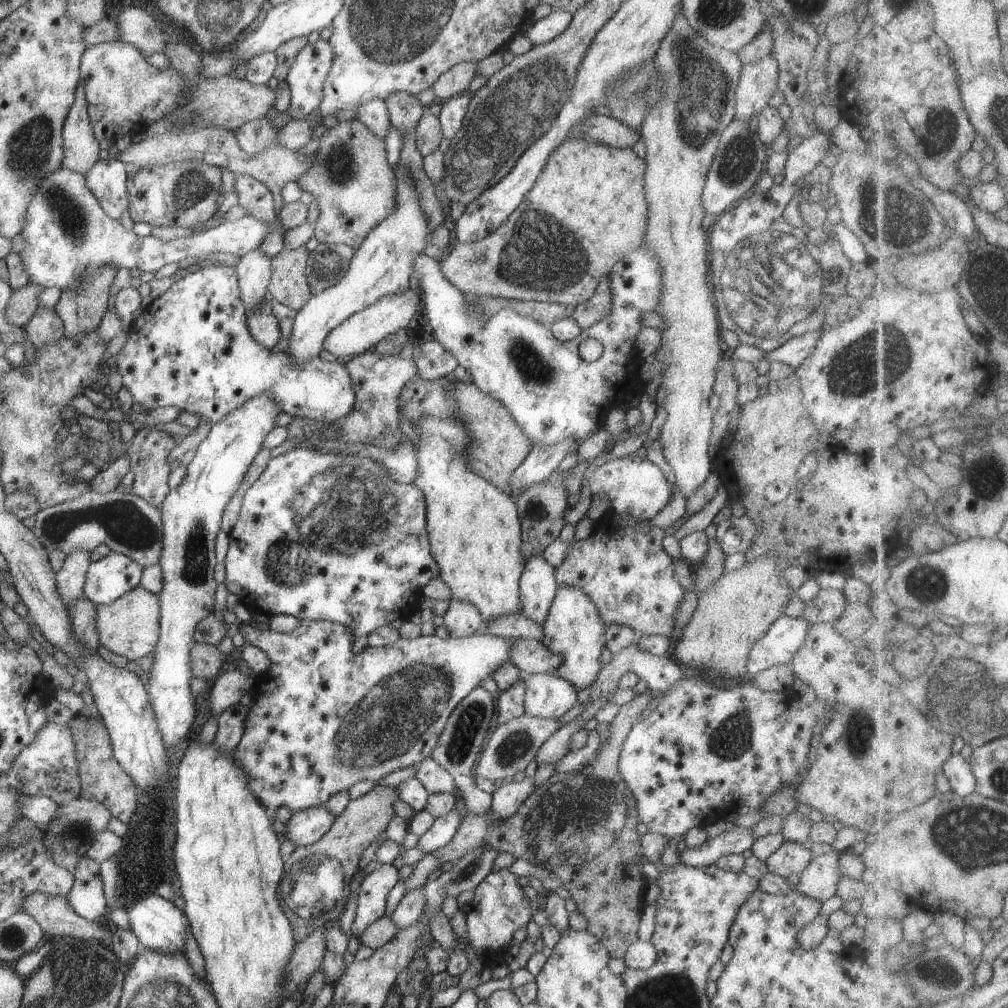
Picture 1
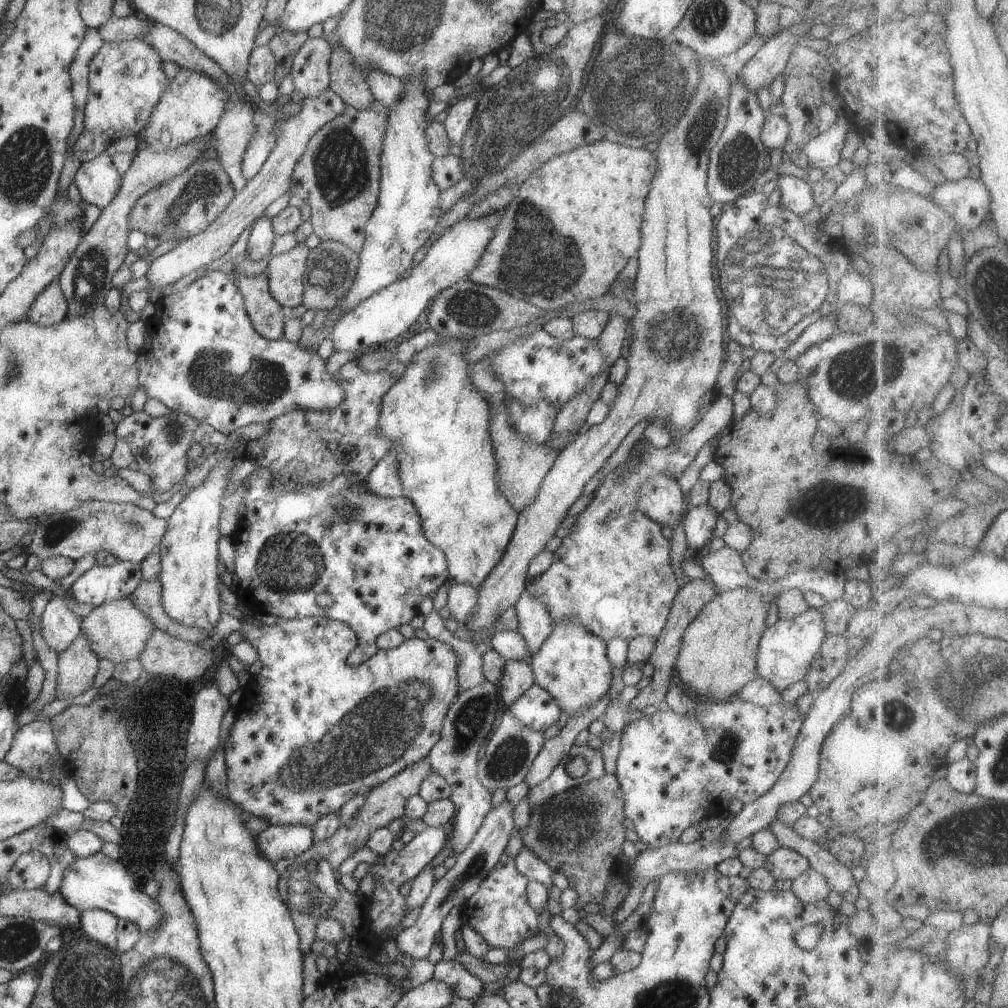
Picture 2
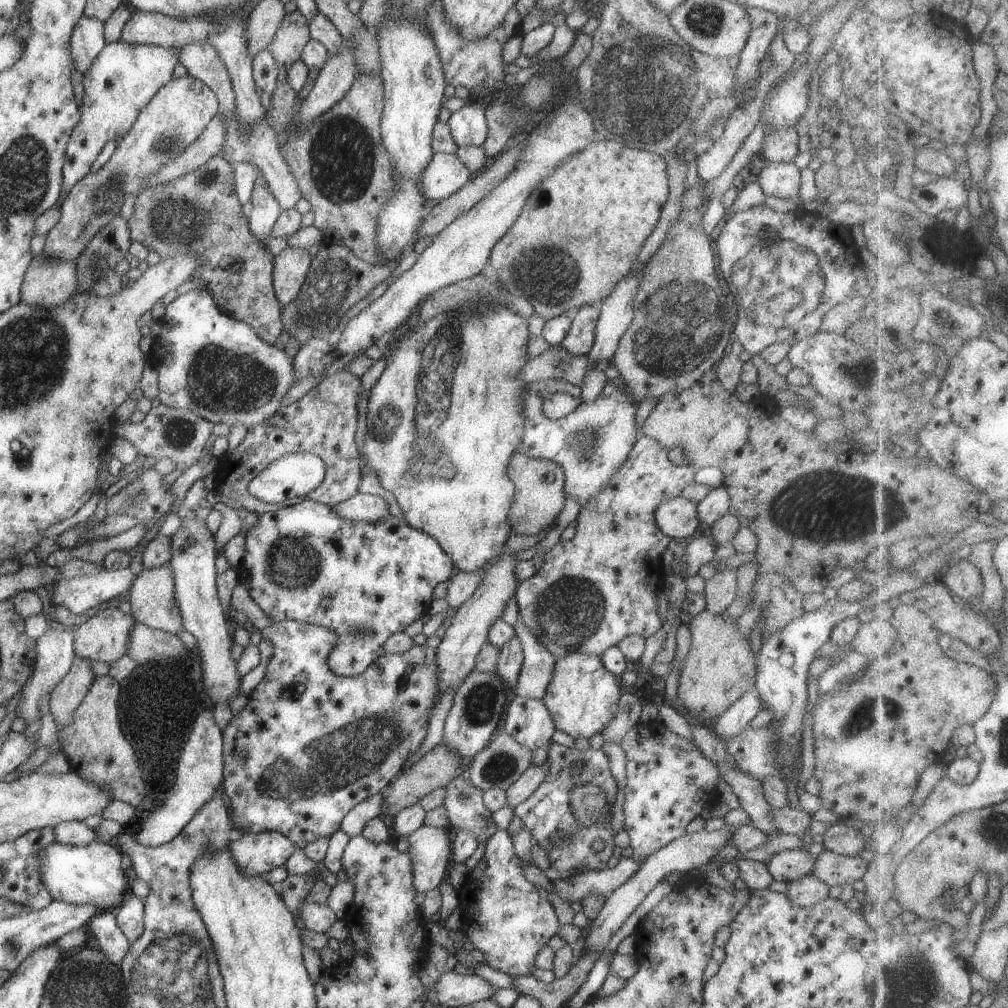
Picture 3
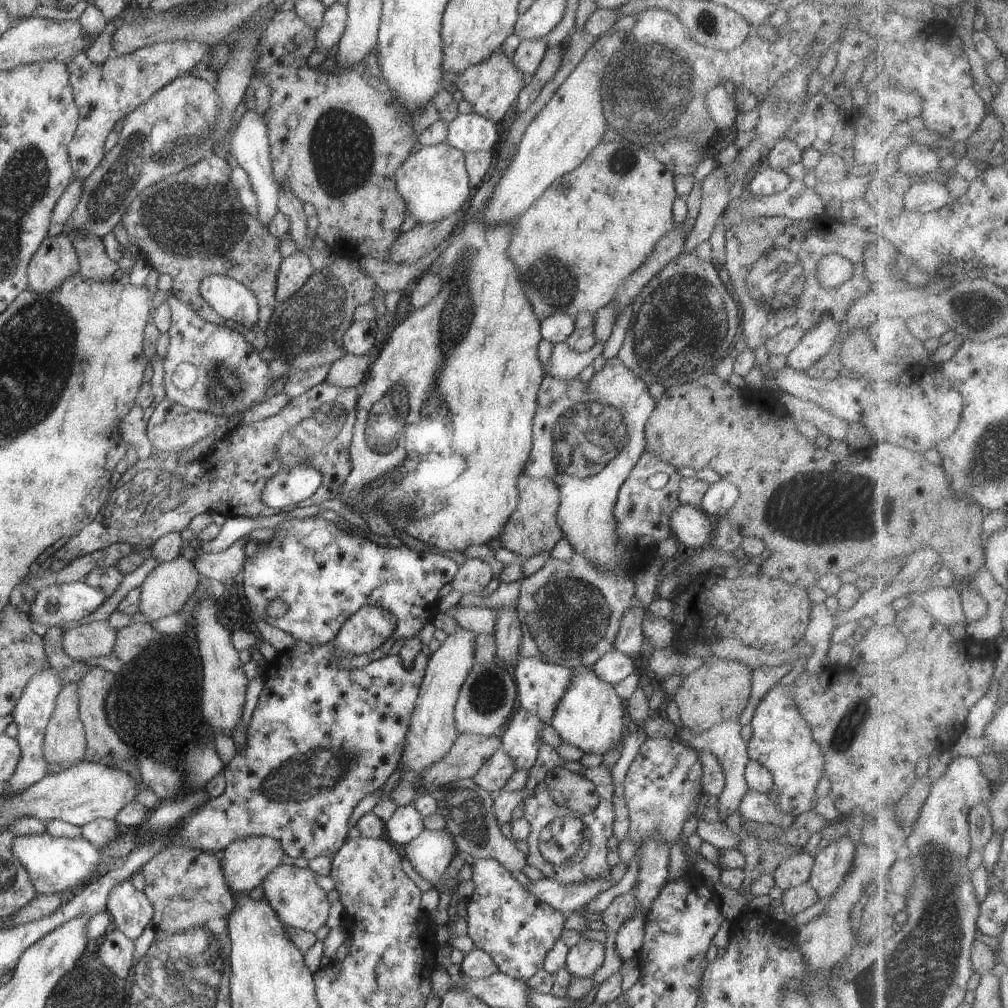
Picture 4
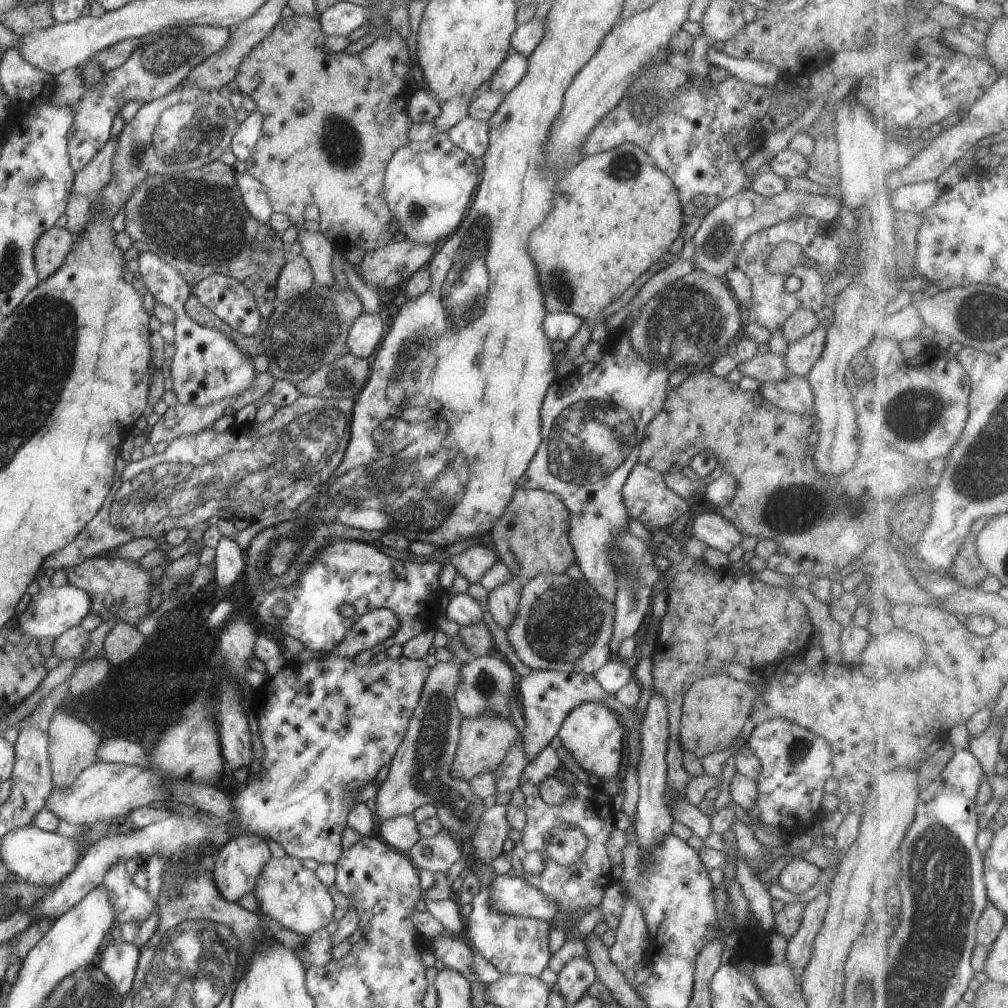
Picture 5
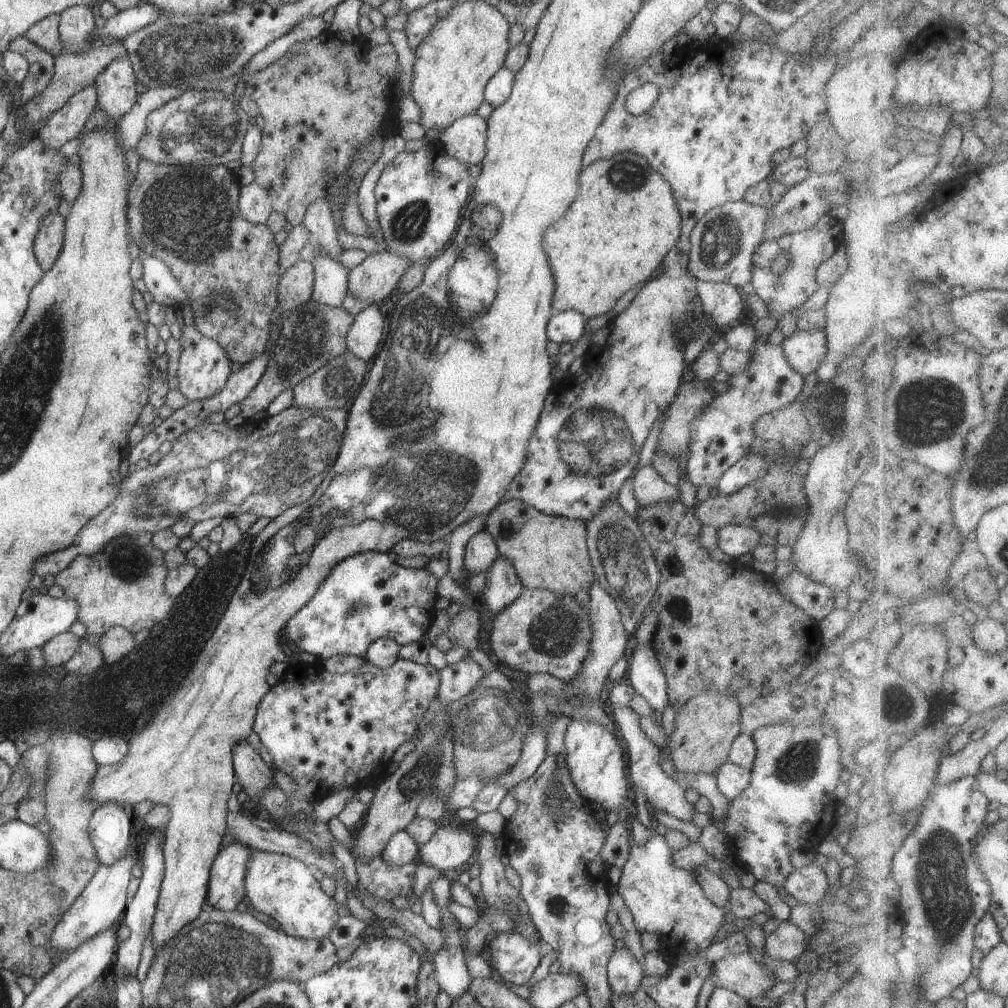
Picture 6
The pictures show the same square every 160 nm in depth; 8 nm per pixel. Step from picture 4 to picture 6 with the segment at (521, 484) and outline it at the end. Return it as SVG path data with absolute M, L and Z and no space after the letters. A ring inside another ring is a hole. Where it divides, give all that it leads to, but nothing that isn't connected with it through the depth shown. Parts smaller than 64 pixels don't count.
M518 499L502 500L486 517L484 530L492 535L499 554L512 563L525 588L546 589L558 596L575 597L580 590L588 591L595 581L595 576L599 576L596 565L591 562L587 547L587 530L580 519L550 516Z

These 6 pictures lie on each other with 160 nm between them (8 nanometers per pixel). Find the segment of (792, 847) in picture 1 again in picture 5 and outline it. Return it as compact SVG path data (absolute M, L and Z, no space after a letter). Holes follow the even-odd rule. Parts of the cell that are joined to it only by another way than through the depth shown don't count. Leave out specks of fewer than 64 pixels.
M796 857L783 868L776 880L784 890L802 894L819 879L823 879L821 869L806 859Z

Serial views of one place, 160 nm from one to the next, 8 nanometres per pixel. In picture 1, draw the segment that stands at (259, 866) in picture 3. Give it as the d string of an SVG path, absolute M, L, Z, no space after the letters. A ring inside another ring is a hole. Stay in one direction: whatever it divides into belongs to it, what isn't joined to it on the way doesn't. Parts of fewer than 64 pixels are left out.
M321 805L320 807L305 809L293 813L285 823L283 836L296 847L305 847L314 844L324 836L325 832L336 820L335 816Z

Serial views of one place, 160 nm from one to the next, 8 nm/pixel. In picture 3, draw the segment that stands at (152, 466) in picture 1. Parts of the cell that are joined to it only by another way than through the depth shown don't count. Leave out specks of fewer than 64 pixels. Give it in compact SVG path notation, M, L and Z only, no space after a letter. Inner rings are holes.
M160 403L145 415L140 423L114 422L114 436L130 441L137 448L138 454L144 455L150 461L169 458L181 472L188 470L200 459L206 442L212 438L213 423L191 410L175 409Z

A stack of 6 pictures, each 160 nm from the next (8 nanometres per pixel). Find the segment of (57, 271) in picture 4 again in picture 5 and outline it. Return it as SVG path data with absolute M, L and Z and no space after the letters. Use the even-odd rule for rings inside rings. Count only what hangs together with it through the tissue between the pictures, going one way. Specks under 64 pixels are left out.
M54 225L40 235L34 248L35 268L40 278L54 275L63 266L74 245L74 236L64 227Z

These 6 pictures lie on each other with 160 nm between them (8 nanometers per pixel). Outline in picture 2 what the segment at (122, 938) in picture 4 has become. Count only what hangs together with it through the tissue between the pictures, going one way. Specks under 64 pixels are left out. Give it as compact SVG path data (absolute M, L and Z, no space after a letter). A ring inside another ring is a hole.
M98 910L81 911L79 927L90 936L93 941L104 945L115 953L118 952L119 944L117 926L119 918L116 915Z

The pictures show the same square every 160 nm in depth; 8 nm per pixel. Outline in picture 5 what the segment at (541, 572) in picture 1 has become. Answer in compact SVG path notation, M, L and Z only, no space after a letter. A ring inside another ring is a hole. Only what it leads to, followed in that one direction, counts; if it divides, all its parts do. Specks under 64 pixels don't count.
M533 669L526 678L521 678L518 685L518 696L522 704L522 715L525 720L524 731L521 732L523 753L529 761L533 761L543 748L546 748L552 738L556 738L564 719L571 710L580 706L583 702L603 703L612 712L615 712L621 725L628 730L628 754L629 768L636 771L641 757L640 729L637 729L637 720L633 709L628 708L613 694L608 694L594 675L581 675L574 673L562 673L560 671L543 671Z

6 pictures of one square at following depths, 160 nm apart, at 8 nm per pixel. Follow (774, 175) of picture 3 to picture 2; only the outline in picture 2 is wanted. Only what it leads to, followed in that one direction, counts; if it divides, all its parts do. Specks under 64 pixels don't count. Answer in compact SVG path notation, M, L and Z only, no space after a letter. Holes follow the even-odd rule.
M779 175L776 188L780 190L781 206L798 216L806 214L816 206L812 197L812 184L803 177Z

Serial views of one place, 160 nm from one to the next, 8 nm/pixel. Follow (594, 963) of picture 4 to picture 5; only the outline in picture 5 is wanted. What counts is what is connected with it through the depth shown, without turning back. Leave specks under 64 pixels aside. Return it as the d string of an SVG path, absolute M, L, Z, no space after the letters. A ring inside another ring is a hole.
M586 957L570 960L558 976L554 988L565 998L565 1002L570 1004L582 1000L591 984L599 979L594 965Z

